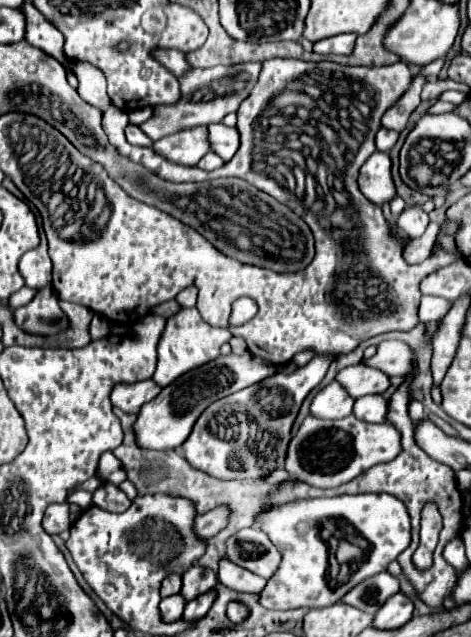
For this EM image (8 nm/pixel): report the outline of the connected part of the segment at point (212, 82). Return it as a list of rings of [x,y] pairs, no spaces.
[[[241,63],[241,65],[217,65],[209,69],[193,69],[185,77],[179,79],[181,83],[181,101],[172,106],[159,105],[155,107],[153,117],[141,124],[141,130],[149,136],[153,142],[183,129],[201,125],[201,121],[207,123],[219,123],[227,113],[235,113],[241,105],[241,101],[253,91],[257,77],[259,77],[261,65],[259,63]]]

